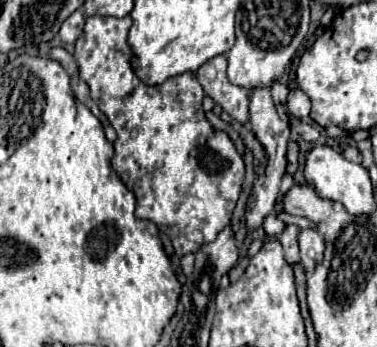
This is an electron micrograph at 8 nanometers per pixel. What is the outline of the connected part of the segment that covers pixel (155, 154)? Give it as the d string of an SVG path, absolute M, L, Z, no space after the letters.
M87 17L85 29L75 43L75 61L79 65L79 77L89 85L91 99L107 115L111 127L117 131L115 155L111 167L117 171L121 181L137 197L137 219L153 221L163 231L179 257L195 253L203 243L211 243L219 231L223 231L233 215L235 203L241 195L243 183L243 157L237 153L227 133L207 127L203 113L203 87L195 73L183 73L171 77L161 85L145 85L131 69L133 51L127 43L127 33L133 19L127 17Z

